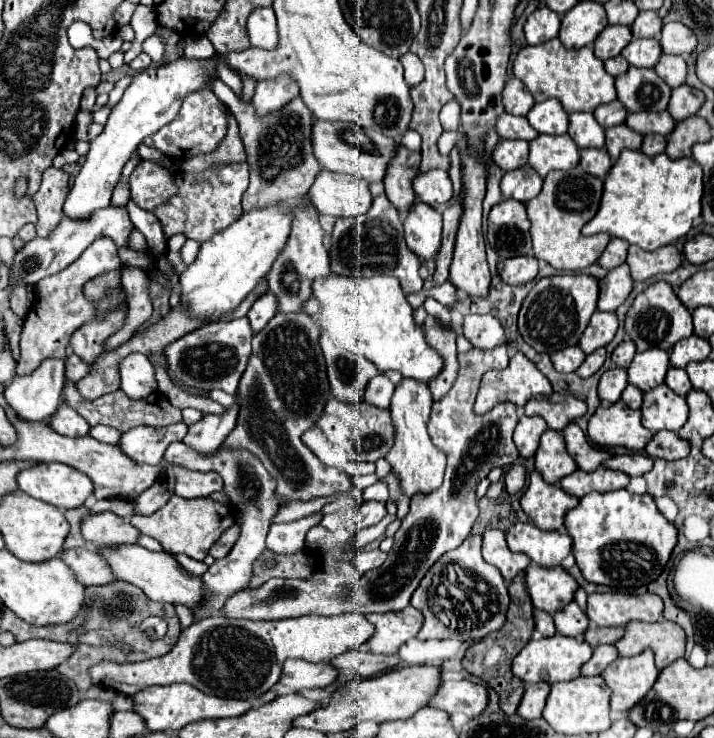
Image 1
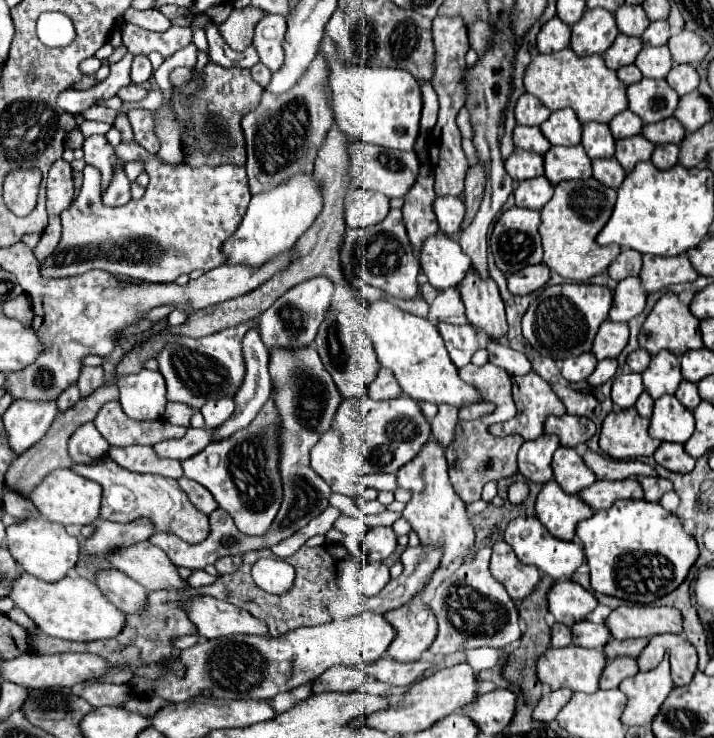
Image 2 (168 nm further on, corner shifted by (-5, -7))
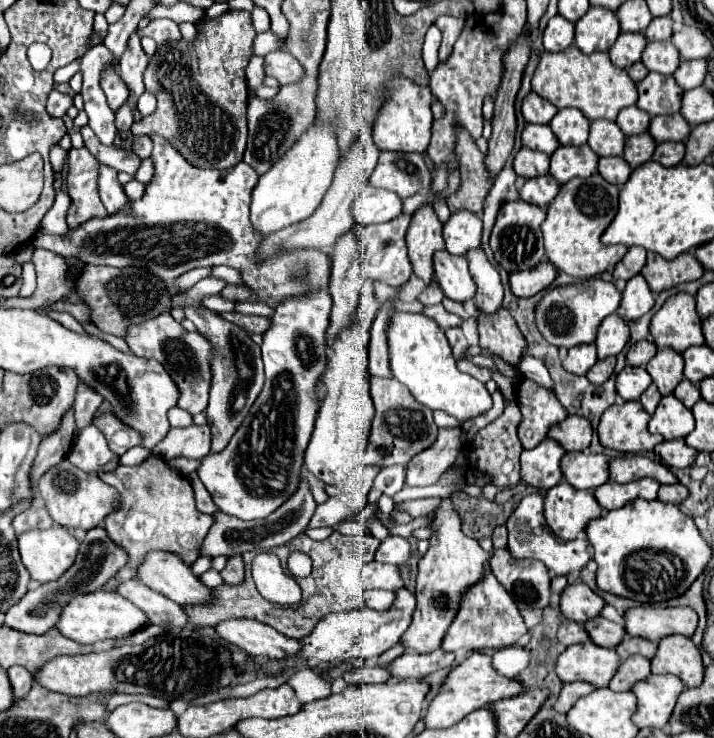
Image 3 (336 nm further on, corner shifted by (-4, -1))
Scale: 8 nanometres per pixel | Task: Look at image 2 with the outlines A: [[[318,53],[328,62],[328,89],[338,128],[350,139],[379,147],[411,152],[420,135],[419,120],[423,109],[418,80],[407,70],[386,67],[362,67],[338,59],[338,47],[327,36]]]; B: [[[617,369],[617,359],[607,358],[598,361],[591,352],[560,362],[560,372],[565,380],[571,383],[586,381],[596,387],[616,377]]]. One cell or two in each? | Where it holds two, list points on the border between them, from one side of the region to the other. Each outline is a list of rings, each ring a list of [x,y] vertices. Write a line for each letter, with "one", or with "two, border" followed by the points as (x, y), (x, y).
A: one
B: two, border (598, 361), (592, 371), (586, 381)

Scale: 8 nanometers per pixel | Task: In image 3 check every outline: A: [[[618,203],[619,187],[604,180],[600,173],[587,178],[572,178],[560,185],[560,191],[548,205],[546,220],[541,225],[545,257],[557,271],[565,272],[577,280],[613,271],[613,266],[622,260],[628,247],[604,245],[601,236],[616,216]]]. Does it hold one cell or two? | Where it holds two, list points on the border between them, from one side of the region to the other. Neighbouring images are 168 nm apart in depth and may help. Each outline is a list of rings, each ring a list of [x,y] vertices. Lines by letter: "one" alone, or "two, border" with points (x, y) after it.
A: one

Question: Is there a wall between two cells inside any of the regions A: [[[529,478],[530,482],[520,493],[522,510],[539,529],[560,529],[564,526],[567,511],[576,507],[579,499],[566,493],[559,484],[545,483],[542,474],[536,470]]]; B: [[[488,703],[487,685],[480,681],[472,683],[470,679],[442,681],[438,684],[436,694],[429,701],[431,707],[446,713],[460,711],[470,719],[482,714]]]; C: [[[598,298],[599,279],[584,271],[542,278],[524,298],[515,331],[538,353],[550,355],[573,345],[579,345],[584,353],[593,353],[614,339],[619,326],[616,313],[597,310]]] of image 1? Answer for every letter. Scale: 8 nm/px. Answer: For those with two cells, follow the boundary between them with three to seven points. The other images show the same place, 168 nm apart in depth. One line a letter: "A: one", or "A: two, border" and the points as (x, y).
A: one
B: one
C: two, border (597, 310), (590, 316), (579, 339), (579, 344)

